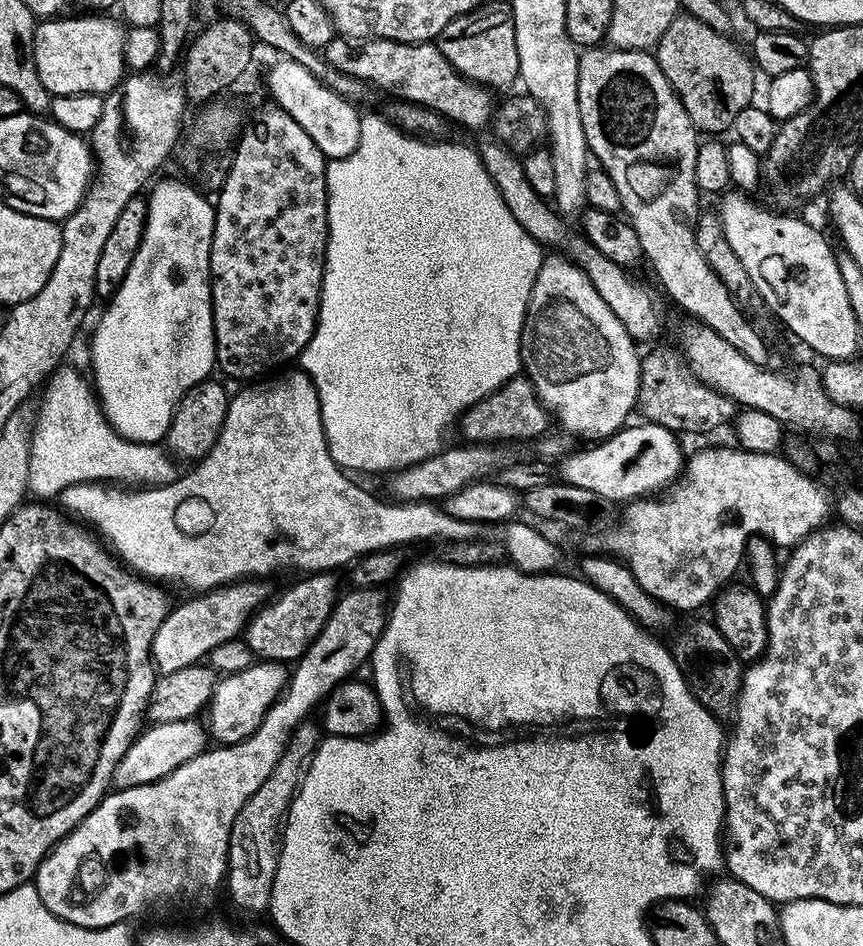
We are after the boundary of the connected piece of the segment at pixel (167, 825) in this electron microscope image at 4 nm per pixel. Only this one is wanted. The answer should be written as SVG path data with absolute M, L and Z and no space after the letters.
M352 588L348 593L341 595L337 599L336 604L332 607L330 618L326 620L326 626L322 628L318 634L318 638L314 640L312 645L305 650L304 655L295 661L294 667L291 669L288 678L288 687L285 688L280 699L275 700L270 706L270 710L266 714L266 718L262 718L262 722L258 726L258 730L254 730L254 734L250 734L250 738L246 738L237 744L225 744L223 746L212 746L207 750L200 752L194 758L190 758L190 762L182 762L182 766L178 766L170 774L166 774L166 778L155 780L149 784L139 784L138 786L130 786L119 790L112 790L105 795L100 801L100 805L95 808L88 817L86 817L79 826L74 829L70 835L64 840L59 840L56 847L48 853L47 858L38 866L34 877L34 883L38 894L42 898L44 905L52 911L55 916L62 918L66 922L70 922L74 926L82 926L83 928L105 928L111 924L122 924L131 921L131 916L140 916L143 912L151 910L155 904L188 904L191 900L200 900L203 896L208 896L216 887L223 885L226 880L228 871L228 843L230 842L230 830L234 826L234 818L238 818L238 810L242 810L242 806L246 806L246 798L250 798L250 794L254 794L254 790L258 790L258 786L262 786L262 782L266 782L266 778L270 778L270 770L274 770L274 766L278 766L278 758L282 758L282 750L286 750L286 742L290 742L290 738L294 734L294 730L298 730L298 726L305 723L309 719L308 716L312 711L319 709L327 700L329 694L344 683L345 680L355 677L360 667L367 665L372 658L372 651L378 642L378 638L384 632L384 627L388 621L390 611L389 605L384 604L383 591L380 588Z

